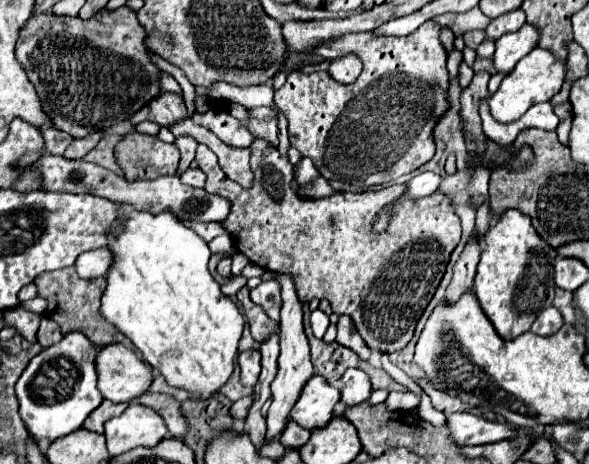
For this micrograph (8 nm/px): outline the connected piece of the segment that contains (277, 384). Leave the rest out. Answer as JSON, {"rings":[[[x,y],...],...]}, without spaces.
{"rings":[[[274,273],[276,281],[280,283],[280,289],[282,289],[282,313],[280,313],[280,357],[278,357],[278,375],[276,379],[272,381],[270,389],[272,389],[272,405],[268,409],[268,433],[266,437],[268,439],[274,439],[282,433],[286,421],[288,421],[288,413],[290,409],[294,407],[294,403],[298,401],[298,395],[304,387],[304,383],[314,375],[314,365],[310,361],[310,345],[308,345],[308,339],[306,339],[306,333],[304,333],[304,303],[300,303],[300,297],[298,297],[298,291],[296,291],[296,285],[294,285],[294,277],[288,277],[288,273]]]}

